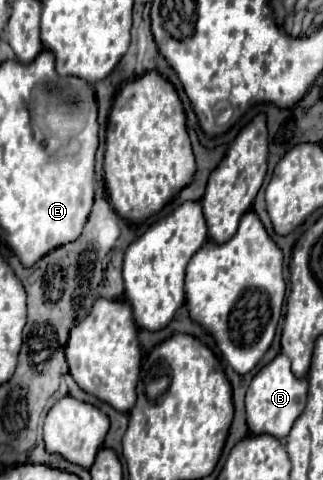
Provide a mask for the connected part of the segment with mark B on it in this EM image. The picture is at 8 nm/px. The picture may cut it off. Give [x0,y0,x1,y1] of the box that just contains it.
[245,354,307,440]

